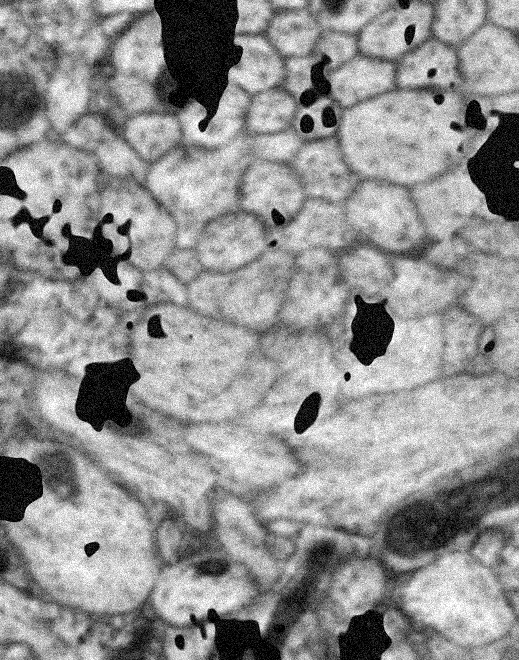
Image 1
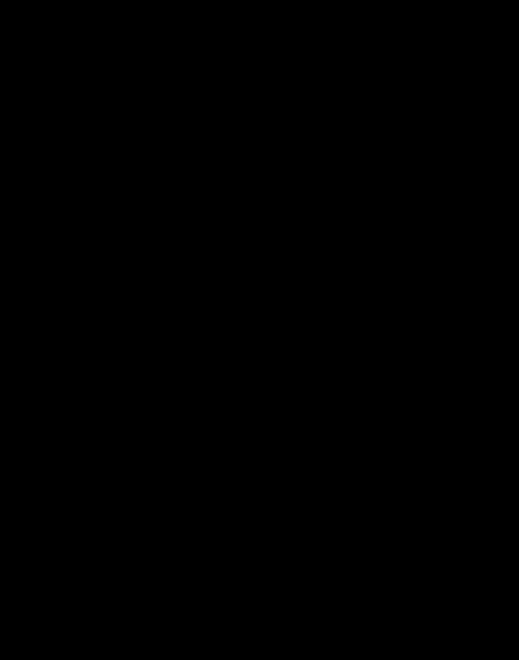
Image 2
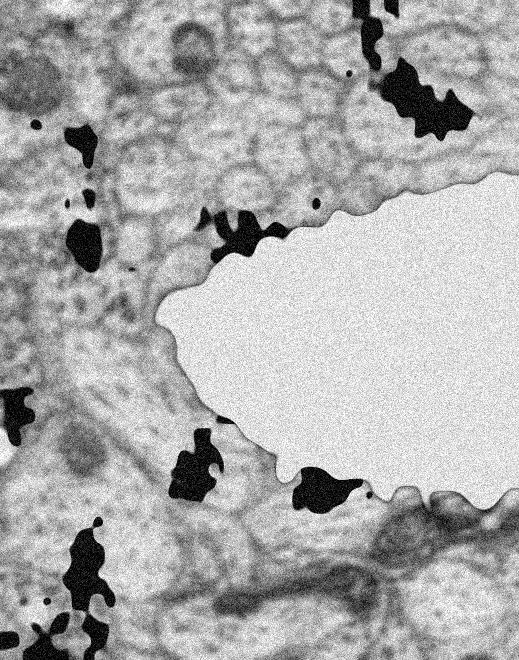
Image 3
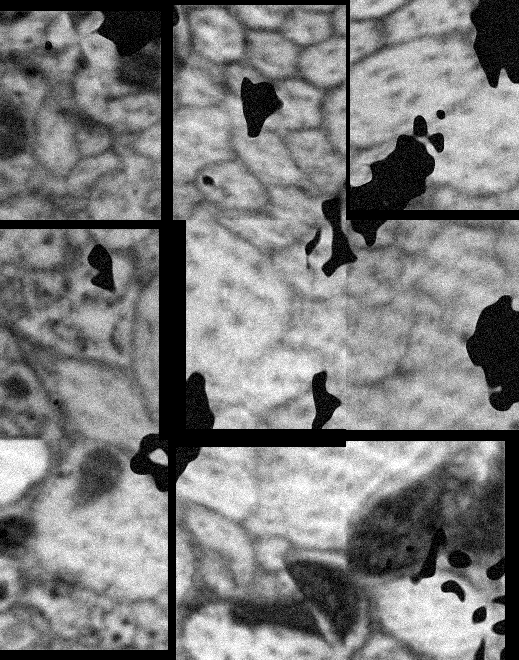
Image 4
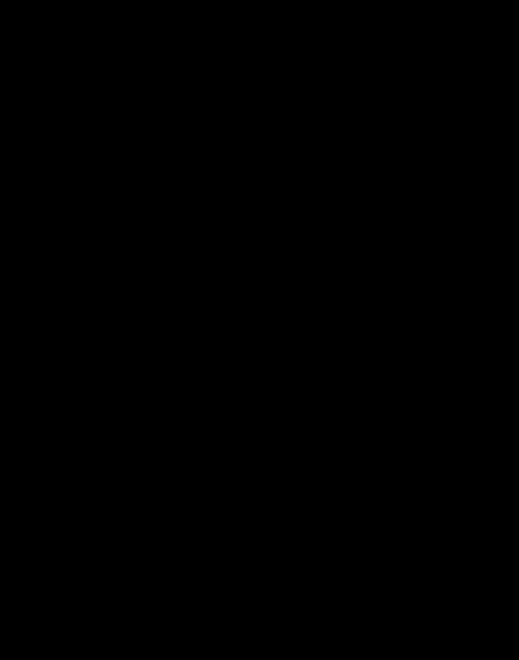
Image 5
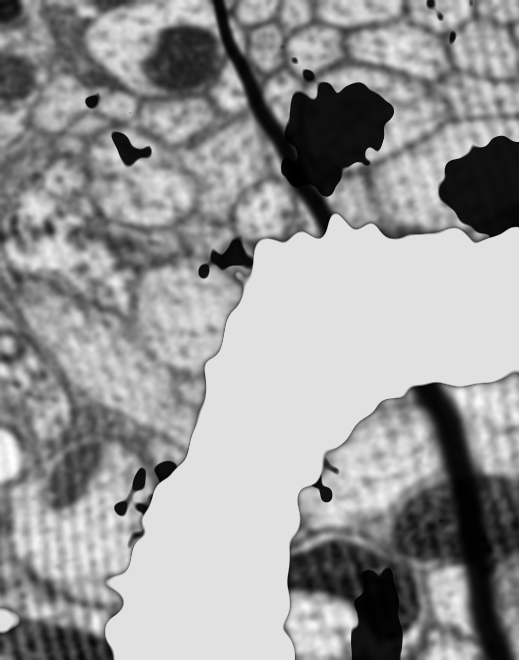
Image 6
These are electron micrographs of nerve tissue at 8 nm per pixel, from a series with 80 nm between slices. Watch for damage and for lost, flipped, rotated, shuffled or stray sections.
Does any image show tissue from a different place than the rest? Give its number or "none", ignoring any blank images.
none

